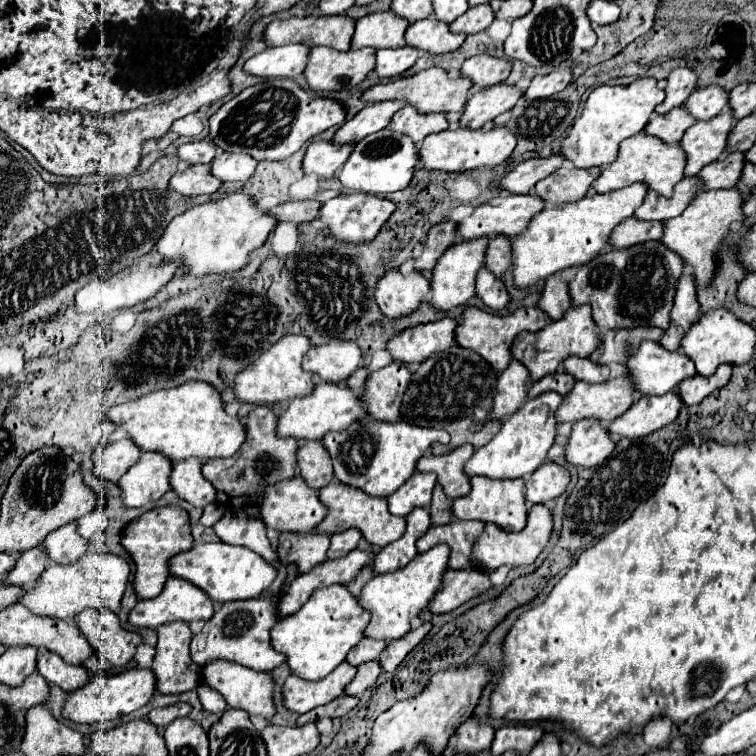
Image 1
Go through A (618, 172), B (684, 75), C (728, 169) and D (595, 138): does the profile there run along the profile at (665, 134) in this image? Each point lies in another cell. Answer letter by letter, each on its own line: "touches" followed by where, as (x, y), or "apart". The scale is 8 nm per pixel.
A: touches (660, 139)
B: touches (668, 110)
C: apart
D: touches (646, 123)

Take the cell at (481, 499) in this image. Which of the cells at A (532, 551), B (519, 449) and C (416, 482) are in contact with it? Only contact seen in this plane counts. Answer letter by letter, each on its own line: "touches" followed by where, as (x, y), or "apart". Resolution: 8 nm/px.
A: touches (511, 531)
B: touches (496, 479)
C: apart

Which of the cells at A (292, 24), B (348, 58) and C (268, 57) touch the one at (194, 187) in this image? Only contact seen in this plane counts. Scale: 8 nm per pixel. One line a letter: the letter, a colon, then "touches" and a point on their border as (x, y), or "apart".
A: apart
B: apart
C: apart

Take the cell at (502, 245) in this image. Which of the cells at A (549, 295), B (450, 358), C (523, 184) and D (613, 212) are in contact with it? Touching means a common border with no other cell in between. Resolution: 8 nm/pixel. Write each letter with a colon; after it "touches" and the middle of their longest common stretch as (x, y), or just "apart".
A: apart
B: apart
C: apart
D: touches (511, 253)

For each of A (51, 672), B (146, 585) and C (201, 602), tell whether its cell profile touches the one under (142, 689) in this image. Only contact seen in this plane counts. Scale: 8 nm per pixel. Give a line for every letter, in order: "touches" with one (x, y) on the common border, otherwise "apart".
A: touches (78, 688)
B: apart
C: apart

